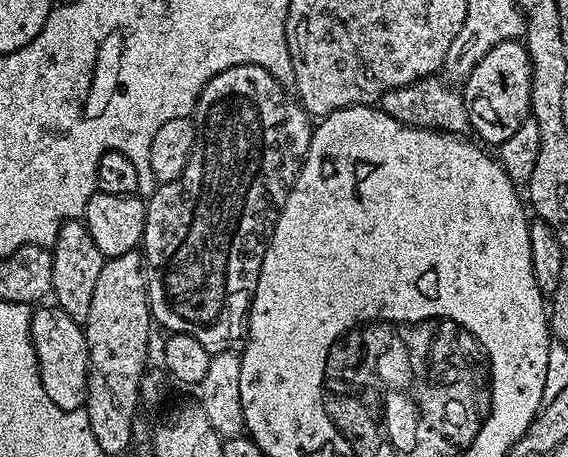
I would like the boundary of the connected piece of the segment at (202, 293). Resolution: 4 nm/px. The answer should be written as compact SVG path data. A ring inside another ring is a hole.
M237 65L233 69L225 69L225 73L217 73L217 77L210 79L205 89L201 89L199 99L195 103L193 112L193 122L197 132L195 148L181 177L168 183L158 184L155 192L146 200L147 212L145 213L141 254L143 269L147 272L147 296L151 306L152 320L158 326L160 323L167 333L188 334L189 337L193 337L205 347L211 356L226 351L235 351L244 342L251 303L255 300L257 281L261 273L263 258L267 252L267 243L277 225L277 217L281 217L281 209L289 197L291 187L295 184L295 179L303 164L303 158L307 156L307 150L311 144L312 120L302 106L290 94L287 96L283 91L286 91L284 84L277 82L264 67L257 65Z

